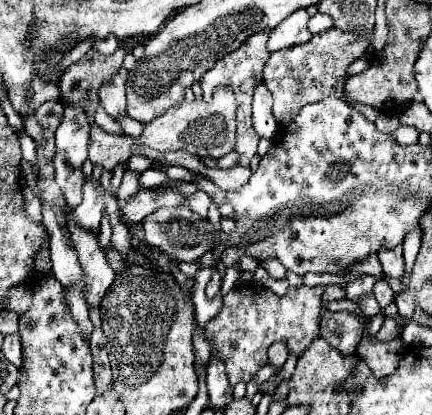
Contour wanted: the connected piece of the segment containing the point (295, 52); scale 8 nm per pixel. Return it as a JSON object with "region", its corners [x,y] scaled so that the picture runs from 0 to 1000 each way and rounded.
{"region":[[[766,67],[757,77],[729,82],[711,106],[632,125],[609,164],[609,202],[632,227],[632,275],[641,294],[660,304],[706,251],[738,246],[757,231],[794,236],[794,188],[803,183],[803,164],[854,120],[859,92],[863,72],[850,82],[822,82]]]}

